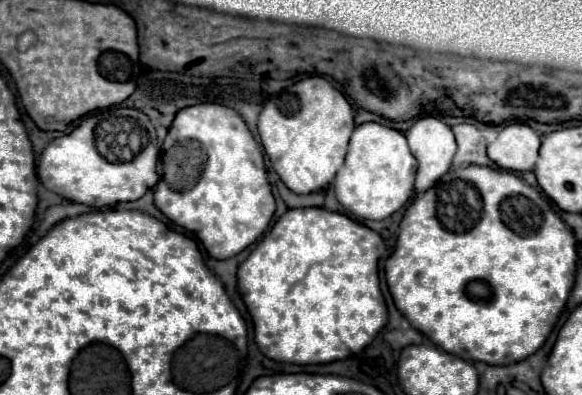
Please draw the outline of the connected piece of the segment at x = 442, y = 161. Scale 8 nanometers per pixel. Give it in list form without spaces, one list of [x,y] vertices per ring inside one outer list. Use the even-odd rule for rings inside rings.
[[[436,117],[418,119],[406,133],[412,155],[418,161],[416,193],[430,189],[452,165],[456,141],[452,129]]]

